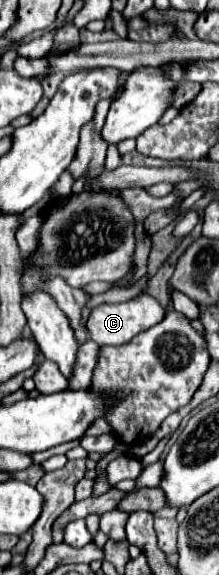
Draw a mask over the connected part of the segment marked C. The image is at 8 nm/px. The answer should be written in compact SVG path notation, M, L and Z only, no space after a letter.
M142 293L140 297L134 297L126 303L102 303L92 309L88 317L88 331L90 339L98 345L124 345L140 331L160 323L164 319L164 307L150 295Z

